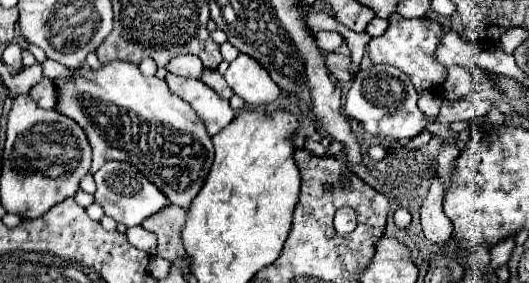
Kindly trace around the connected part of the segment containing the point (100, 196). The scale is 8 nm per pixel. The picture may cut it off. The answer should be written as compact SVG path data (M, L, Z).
M106 161L96 173L94 173L94 181L96 181L96 203L102 205L104 213L108 217L112 217L116 223L124 223L126 227L134 227L140 225L144 219L156 215L158 211L162 211L164 207L170 205L170 201L164 197L164 193L152 185L138 169L134 169L130 163L122 163L122 161Z

